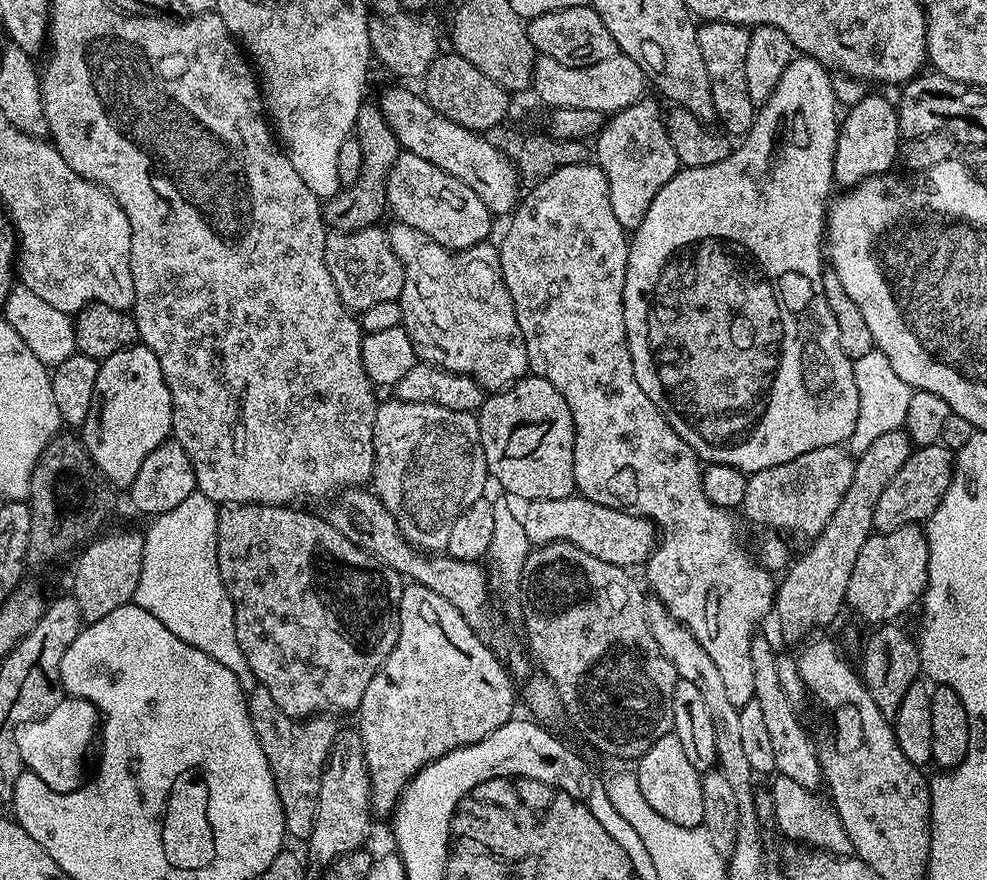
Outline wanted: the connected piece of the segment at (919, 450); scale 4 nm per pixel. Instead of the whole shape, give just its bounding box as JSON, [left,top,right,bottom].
[873,442,954,533]

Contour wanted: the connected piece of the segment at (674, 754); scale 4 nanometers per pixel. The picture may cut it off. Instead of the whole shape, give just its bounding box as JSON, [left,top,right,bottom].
[634,732,703,828]

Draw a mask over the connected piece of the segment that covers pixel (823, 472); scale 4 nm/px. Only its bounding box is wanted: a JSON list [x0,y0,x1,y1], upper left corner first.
[742,445,855,542]

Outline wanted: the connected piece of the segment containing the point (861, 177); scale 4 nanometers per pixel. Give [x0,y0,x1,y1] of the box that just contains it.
[832,95,902,190]

